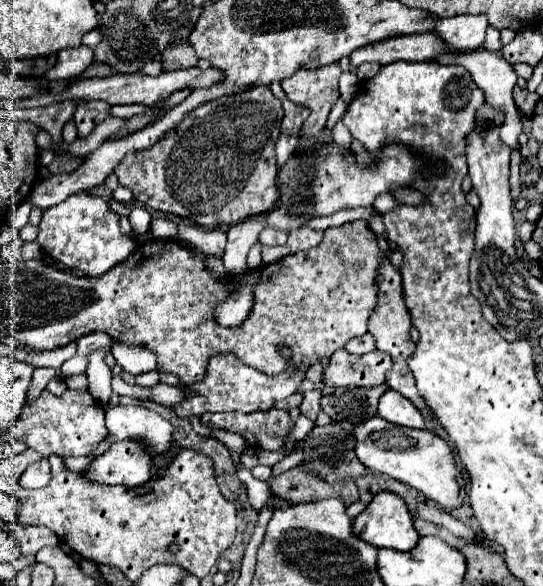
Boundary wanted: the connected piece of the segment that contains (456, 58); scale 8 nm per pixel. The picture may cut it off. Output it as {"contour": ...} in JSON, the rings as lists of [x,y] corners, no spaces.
{"contour":[[[476,49],[476,51],[444,51],[444,57],[436,57],[436,63],[440,65],[462,65],[472,79],[476,81],[476,85],[484,91],[486,95],[486,103],[492,105],[494,109],[500,109],[504,113],[504,123],[500,127],[500,141],[504,141],[512,151],[516,151],[518,145],[518,135],[524,131],[522,127],[522,119],[518,115],[518,107],[512,99],[512,87],[516,85],[516,71],[512,65],[508,65],[508,61],[502,57],[502,53],[492,53],[486,49]]]}

